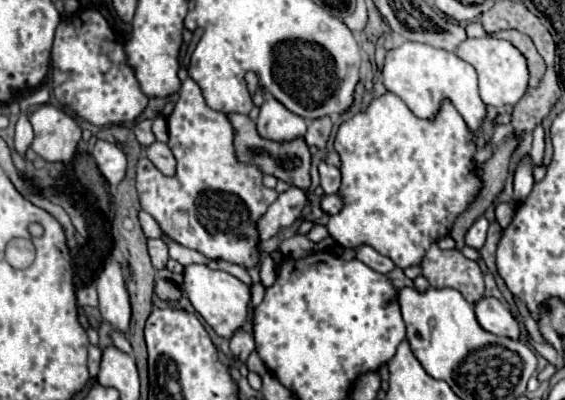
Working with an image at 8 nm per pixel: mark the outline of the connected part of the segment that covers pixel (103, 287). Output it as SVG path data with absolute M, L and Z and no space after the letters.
M105 261L99 277L97 277L97 293L99 293L99 311L101 317L111 323L117 331L125 333L131 319L129 293L123 279L123 267L119 261Z

